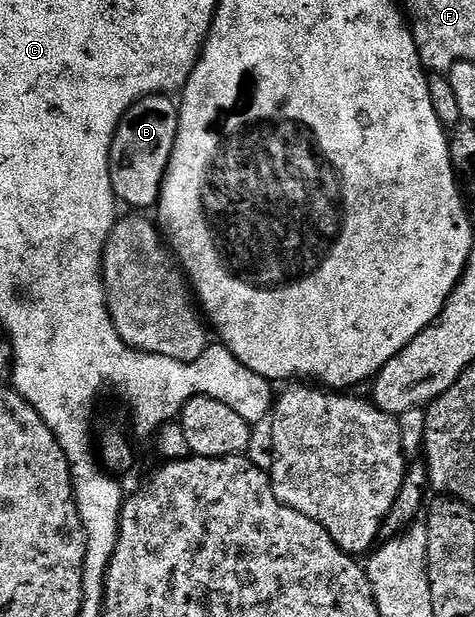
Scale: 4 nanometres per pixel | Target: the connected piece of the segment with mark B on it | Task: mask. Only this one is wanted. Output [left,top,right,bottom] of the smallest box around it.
[110,95,180,209]

